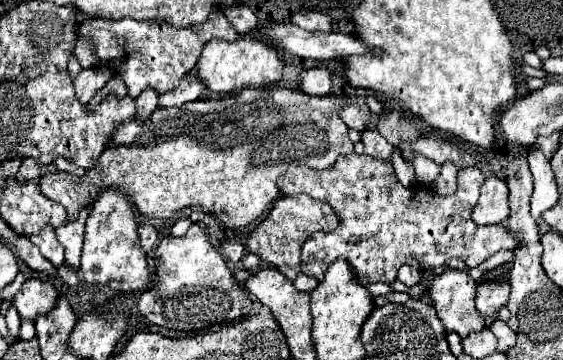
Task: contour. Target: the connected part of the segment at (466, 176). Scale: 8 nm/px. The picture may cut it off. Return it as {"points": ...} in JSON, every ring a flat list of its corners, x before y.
{"points":[[347,154,337,158,337,162,331,168,325,170,315,170,309,166,291,166,283,178,279,178,279,188,283,194,309,194,317,200,323,200,331,204,339,216,339,226,333,232,323,232,323,234,313,234,301,250,301,272,307,276,315,276,317,280,323,280,323,274,327,272,327,266,337,260,345,258,349,266,353,268,357,280,361,284,375,284,375,282,393,282,399,266,409,264,417,270,427,270,427,268,439,268,445,266,451,258,457,258,467,264,467,268,475,268,481,262,485,262,491,254,499,250,513,250,519,242,503,228,487,228,487,226,477,226,471,220,471,212,475,208,475,202,479,198,481,184,485,182,483,174,479,168,461,168,457,174,457,192,453,196,437,196,435,190,427,186,413,184,411,188,403,188,399,180,395,180,395,172,391,162,371,158,367,154]]}

